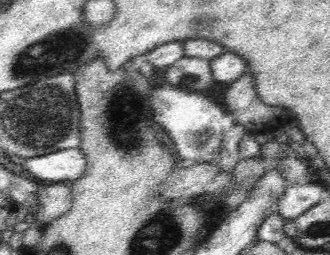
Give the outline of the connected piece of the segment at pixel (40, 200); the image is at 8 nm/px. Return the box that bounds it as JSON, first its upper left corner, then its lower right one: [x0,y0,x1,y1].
[31,183,72,227]

